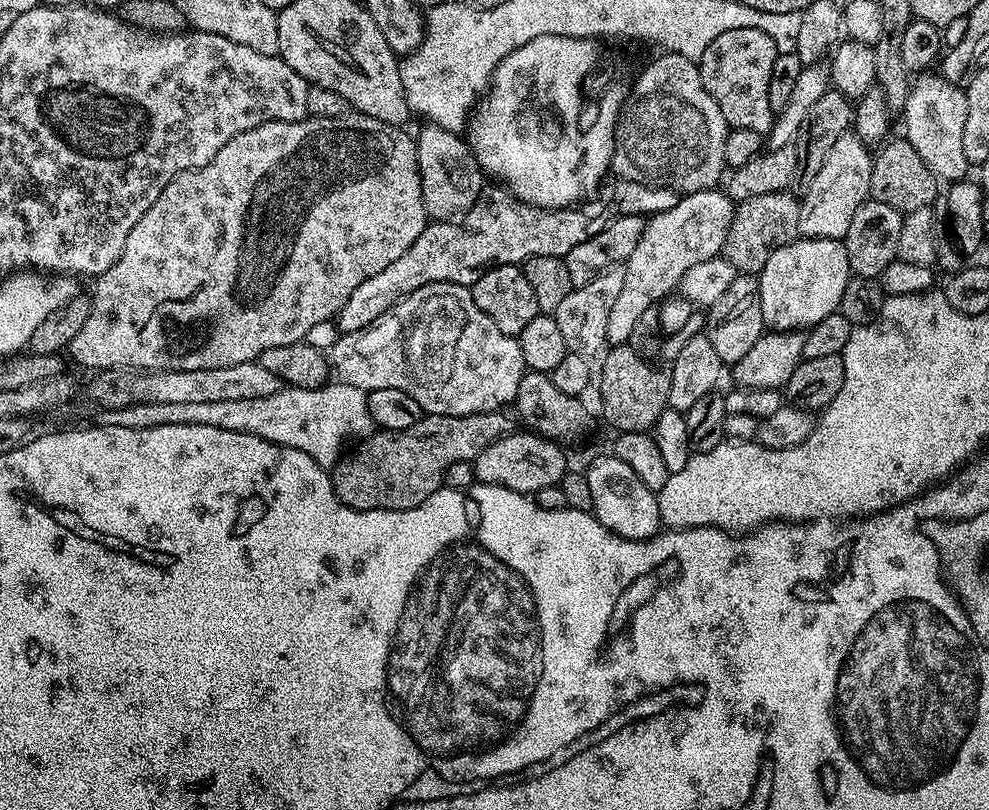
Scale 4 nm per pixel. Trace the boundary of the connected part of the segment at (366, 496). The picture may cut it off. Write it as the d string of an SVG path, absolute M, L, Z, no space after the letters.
M507 411L479 412L478 414L466 414L465 416L433 416L421 415L414 426L406 426L406 430L376 430L372 437L353 454L349 460L344 460L331 469L332 485L336 490L336 496L343 504L351 508L366 510L378 510L384 508L388 512L401 512L422 506L430 494L434 494L439 488L445 487L444 475L454 462L463 460L475 461L476 455L490 442L508 435L513 431L514 424L507 416Z

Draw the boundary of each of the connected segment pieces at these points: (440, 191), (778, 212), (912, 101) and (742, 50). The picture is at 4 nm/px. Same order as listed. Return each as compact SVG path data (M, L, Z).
M428 124L416 140L416 157L422 178L422 198L433 221L450 220L467 212L486 187L485 173L478 167L469 141L463 135Z
M791 191L775 192L774 194L758 194L758 198L743 201L734 214L734 222L728 231L724 243L723 255L730 263L744 274L758 274L766 266L766 258L778 250L778 246L786 246L791 240L800 236L800 200L792 197Z
M920 74L915 77L912 92L908 95L906 106L902 109L904 116L904 128L909 144L918 150L922 162L944 182L963 180L969 175L970 165L966 158L966 150L962 150L962 137L966 127L966 94L959 84L951 84L943 74Z
M743 28L718 34L718 38L710 42L699 56L702 82L732 128L758 130L765 134L772 131L777 113L770 106L770 76L777 55L776 44L765 32Z

